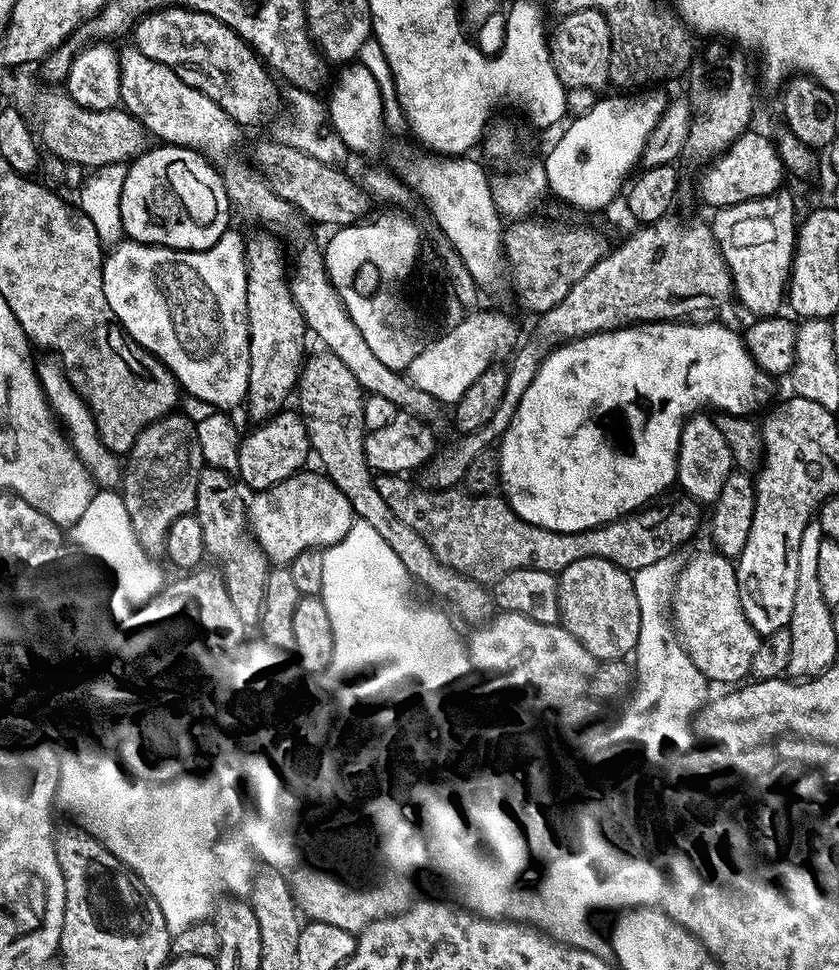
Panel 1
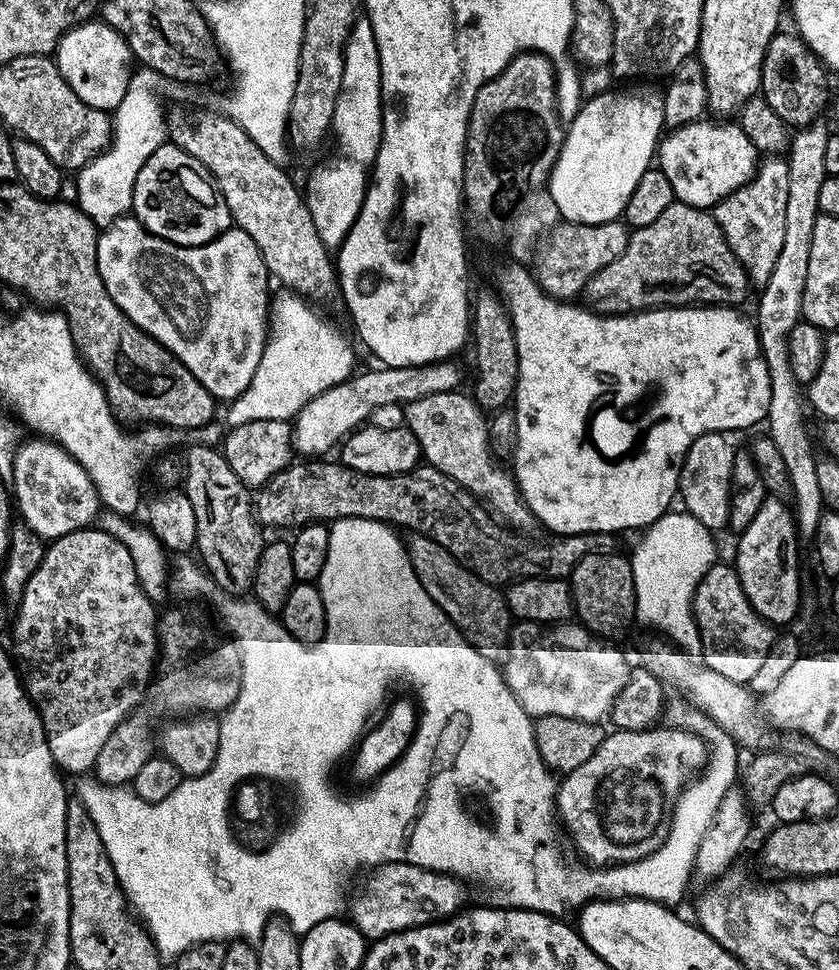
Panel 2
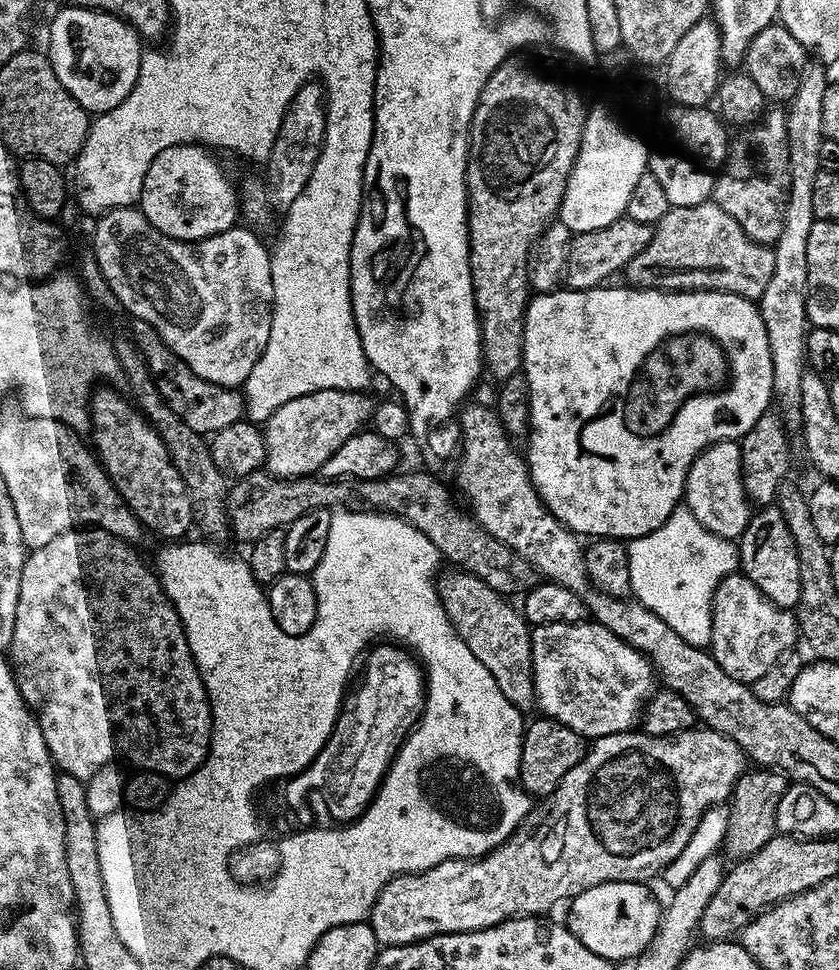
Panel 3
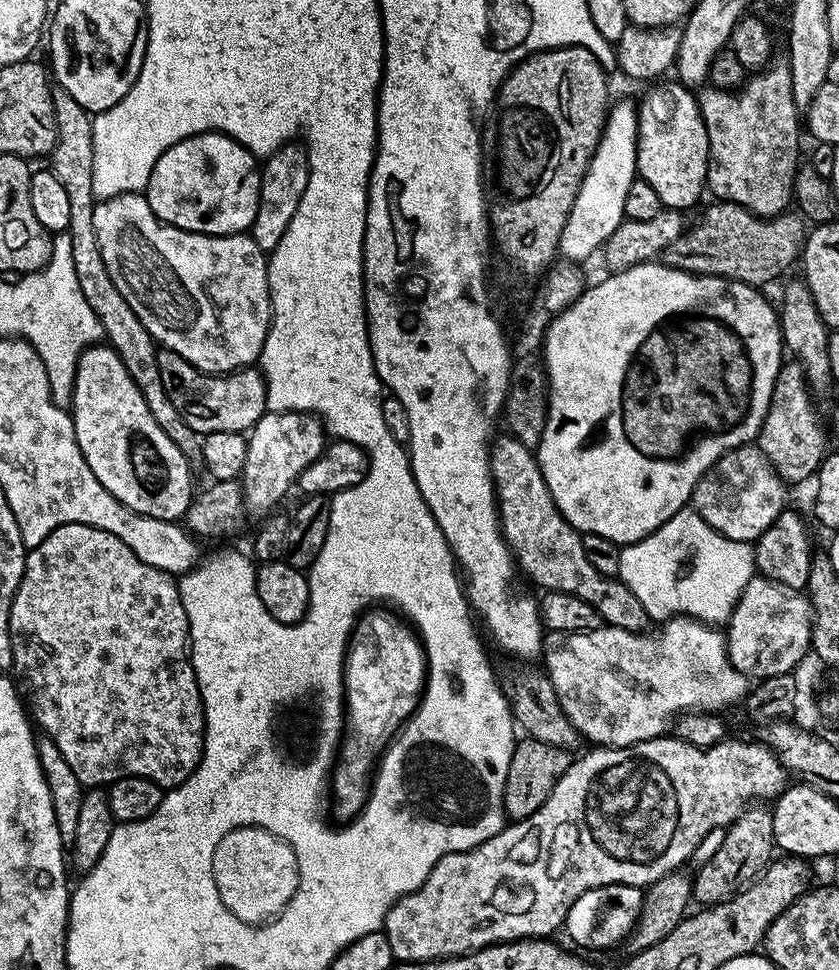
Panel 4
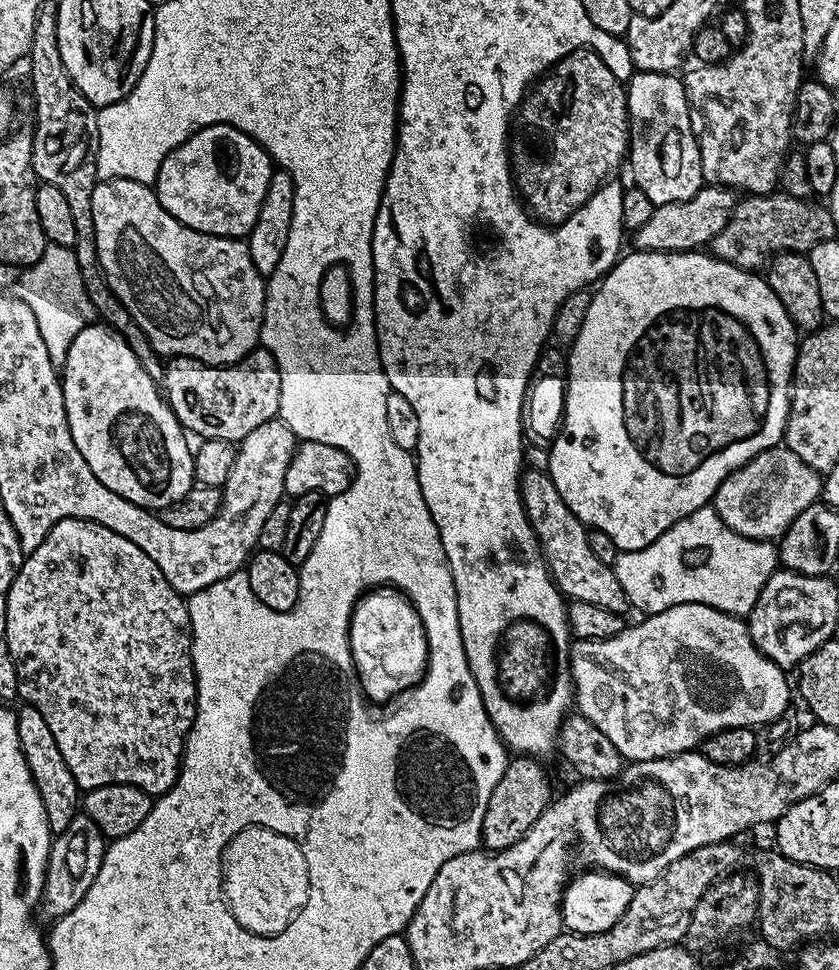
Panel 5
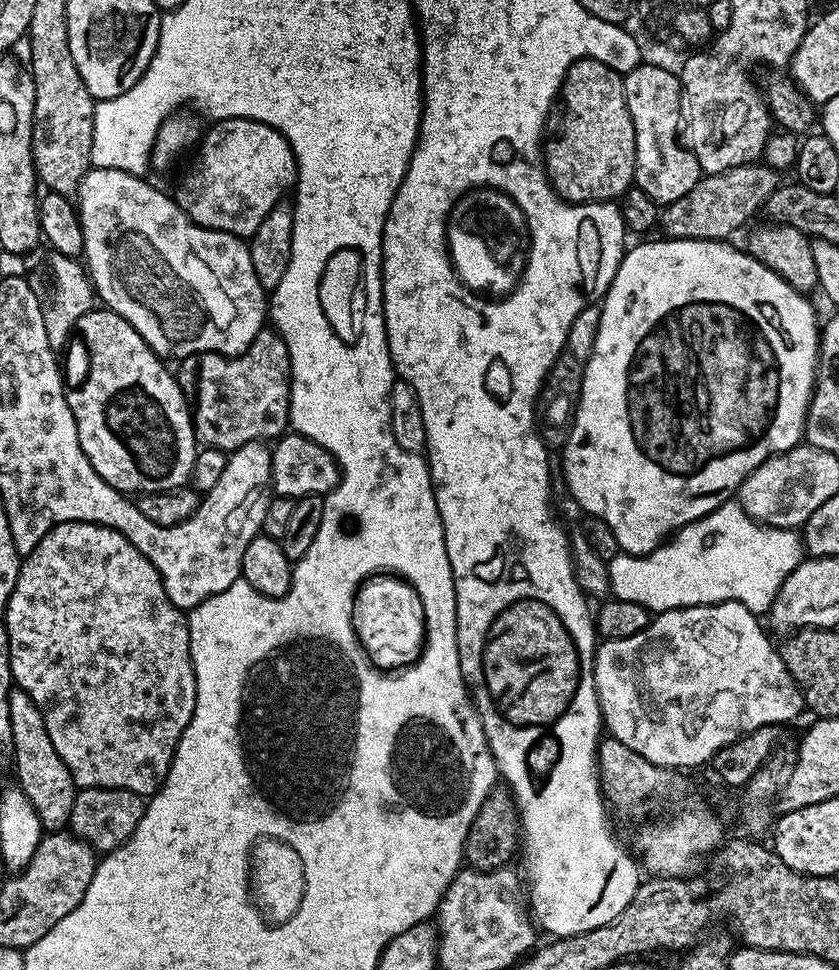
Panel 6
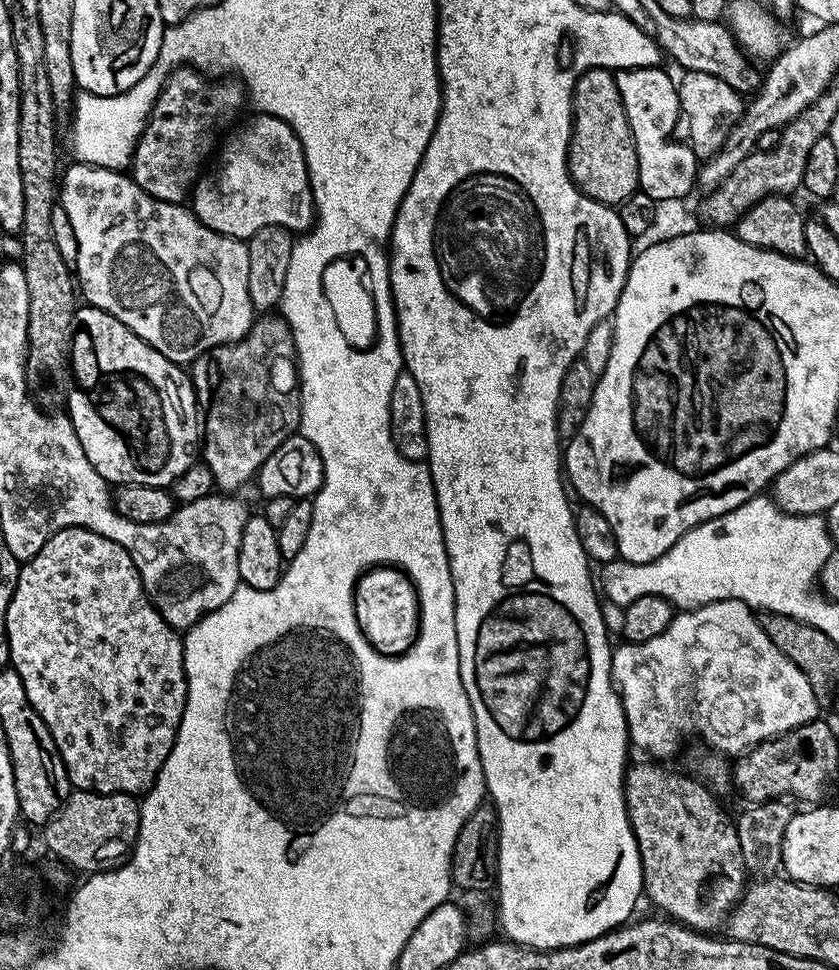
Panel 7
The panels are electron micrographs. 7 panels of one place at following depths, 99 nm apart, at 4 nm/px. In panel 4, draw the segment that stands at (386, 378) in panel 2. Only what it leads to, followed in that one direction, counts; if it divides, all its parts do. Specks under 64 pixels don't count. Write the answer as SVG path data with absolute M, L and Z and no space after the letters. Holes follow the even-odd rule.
M265 411L261 420L247 433L248 449L242 473L242 491L244 507L256 518L263 518L273 511L272 508L288 492L288 487L299 481L302 470L317 460L326 447L326 429L317 417L307 412L269 412Z

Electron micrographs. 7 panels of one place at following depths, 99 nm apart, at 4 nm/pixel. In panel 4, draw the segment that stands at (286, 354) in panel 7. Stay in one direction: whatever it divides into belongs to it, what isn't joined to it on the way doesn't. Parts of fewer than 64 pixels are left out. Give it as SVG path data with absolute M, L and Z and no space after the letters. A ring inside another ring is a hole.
M166 347L160 348L158 370L162 370L162 386L170 394L178 414L186 418L186 426L201 434L226 430L247 433L264 416L266 402L266 382L259 367L249 366L227 374L213 374L196 368L182 354Z

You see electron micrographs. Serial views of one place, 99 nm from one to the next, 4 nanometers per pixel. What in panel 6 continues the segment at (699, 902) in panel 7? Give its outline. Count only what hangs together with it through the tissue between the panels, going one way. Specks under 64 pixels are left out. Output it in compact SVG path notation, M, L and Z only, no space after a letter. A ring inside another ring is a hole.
M605 735L600 741L598 763L600 765L600 790L604 793L605 801L613 809L616 807L622 815L636 823L644 823L640 828L640 852L644 855L642 868L645 873L656 878L661 876L691 877L697 871L696 863L699 862L700 856L707 857L715 853L716 849L725 843L723 822L716 817L715 810L706 804L698 793L688 790L688 780L684 777L687 775L683 771L654 766L654 762L646 762L642 754L630 750L630 746L625 746L623 742L618 742L618 738L610 735Z

